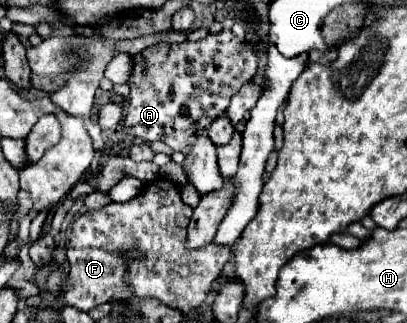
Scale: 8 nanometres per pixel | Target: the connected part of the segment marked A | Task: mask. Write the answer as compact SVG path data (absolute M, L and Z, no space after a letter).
M220 30L218 34L208 34L198 42L182 42L168 44L160 42L150 46L132 58L132 72L128 78L130 94L124 106L124 130L142 138L144 142L164 142L174 150L184 150L190 146L194 134L206 130L218 116L222 116L230 104L230 98L242 88L242 84L250 82L258 72L258 50L252 44L240 42L240 38L232 30Z

